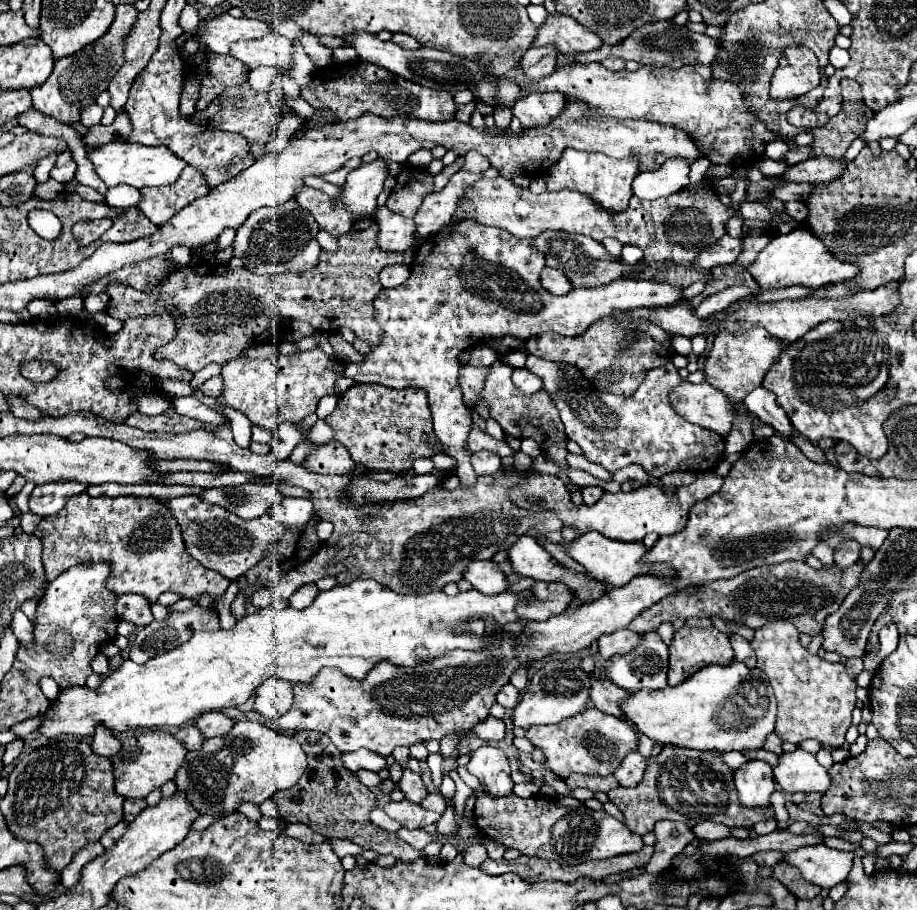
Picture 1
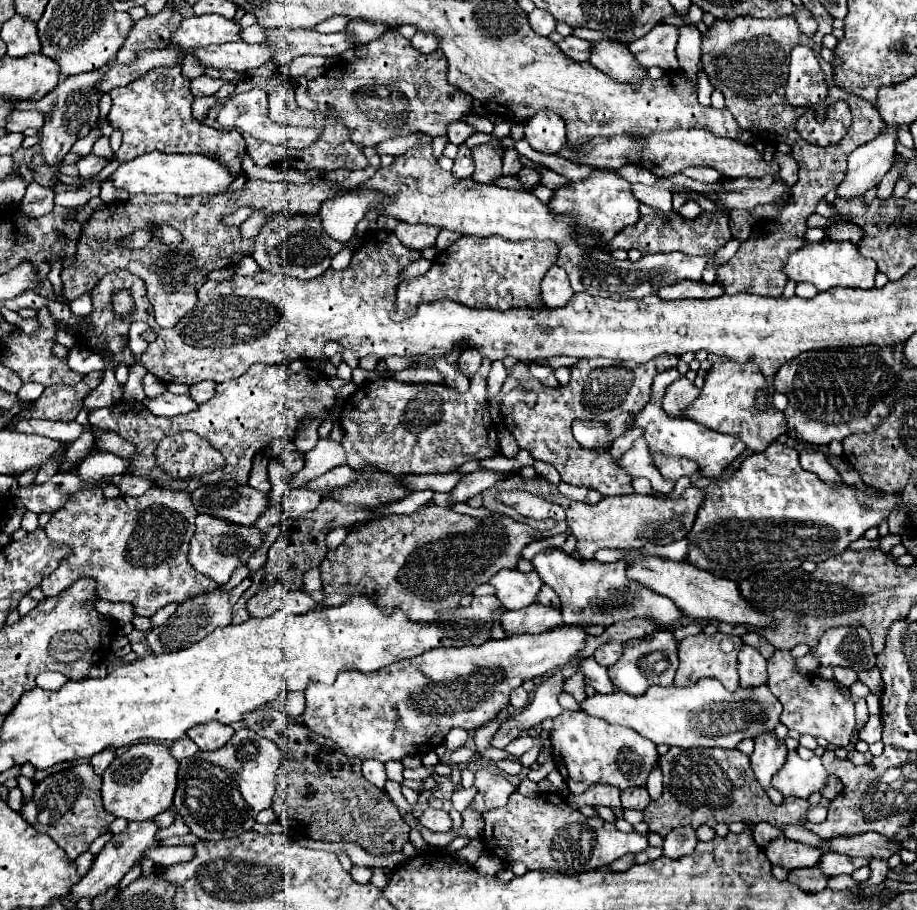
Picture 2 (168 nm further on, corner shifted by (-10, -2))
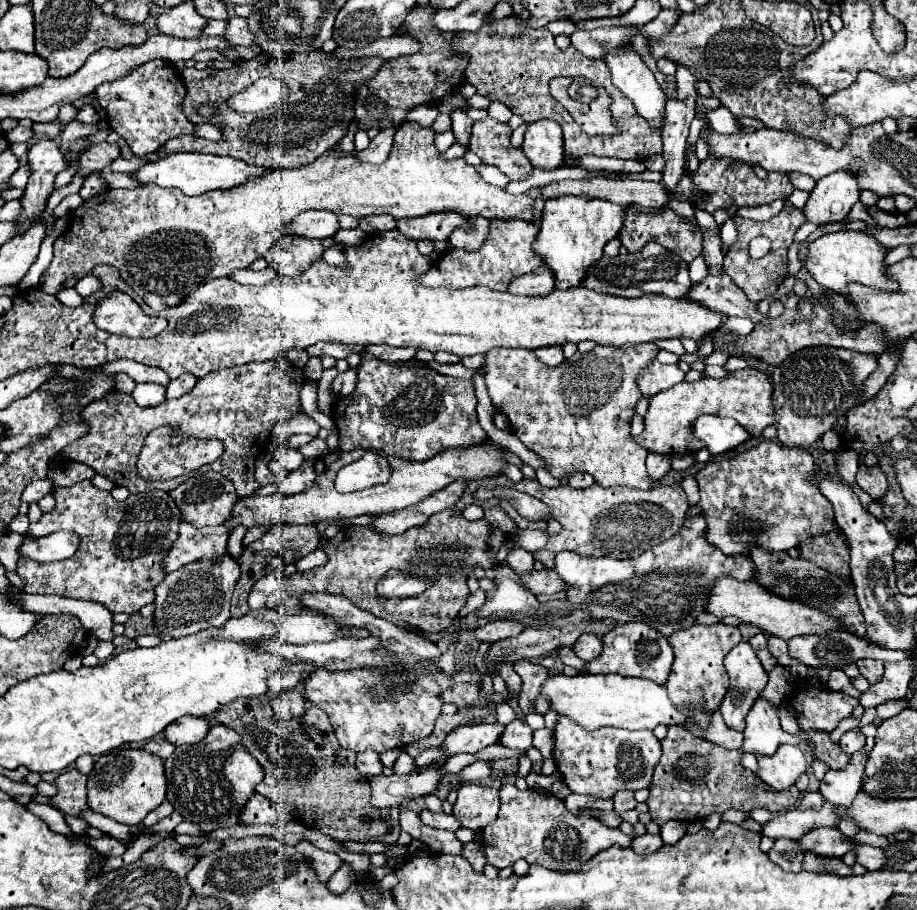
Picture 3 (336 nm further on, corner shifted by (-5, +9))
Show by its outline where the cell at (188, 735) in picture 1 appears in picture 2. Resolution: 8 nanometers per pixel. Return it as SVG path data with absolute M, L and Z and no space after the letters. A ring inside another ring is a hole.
M187 736L181 738L181 740L175 740L169 750L171 750L171 756L175 760L183 760L183 758L189 758L189 756L193 756L193 754L199 752L199 748Z

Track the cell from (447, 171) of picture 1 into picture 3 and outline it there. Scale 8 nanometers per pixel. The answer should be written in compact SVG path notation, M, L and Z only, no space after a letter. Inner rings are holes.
M462 111L452 113L452 133L456 137L456 143L468 147L470 143L470 129L472 129L472 119L468 119Z

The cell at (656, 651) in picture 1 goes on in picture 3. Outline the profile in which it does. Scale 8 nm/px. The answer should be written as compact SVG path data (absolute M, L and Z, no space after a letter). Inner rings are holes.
M618 623L610 633L602 637L602 641L604 641L602 657L598 657L598 661L588 663L590 673L618 673L626 677L646 677L662 685L666 683L672 671L674 653L668 643L668 637L662 635L660 631L642 623Z

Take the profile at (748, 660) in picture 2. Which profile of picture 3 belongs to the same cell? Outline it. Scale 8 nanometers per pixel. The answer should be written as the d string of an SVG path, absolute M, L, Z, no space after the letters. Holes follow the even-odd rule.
M740 641L724 659L726 671L730 675L730 689L720 705L724 723L736 731L744 731L746 715L758 699L758 693L768 683L768 673L760 665L752 645Z

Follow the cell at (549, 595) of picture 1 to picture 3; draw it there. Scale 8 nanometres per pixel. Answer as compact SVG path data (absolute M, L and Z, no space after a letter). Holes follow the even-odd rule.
M496 619L496 621L486 623L484 627L478 627L478 629L474 631L474 635L476 635L476 639L480 639L480 641L494 643L494 641L500 641L500 639L506 639L506 637L516 637L522 629L524 629L524 623L522 623L522 621Z

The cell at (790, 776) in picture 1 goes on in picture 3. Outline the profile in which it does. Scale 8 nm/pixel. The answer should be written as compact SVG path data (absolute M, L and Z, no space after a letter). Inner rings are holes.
M780 745L770 757L758 757L758 777L776 791L784 791L806 773L806 757L798 745Z

